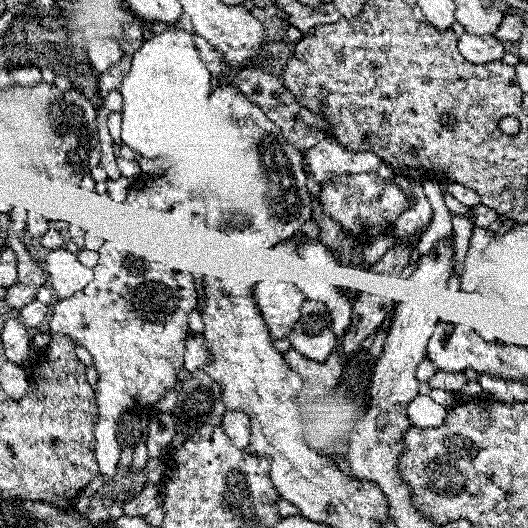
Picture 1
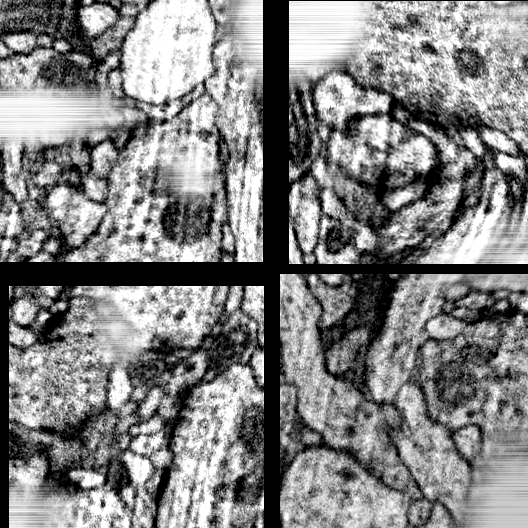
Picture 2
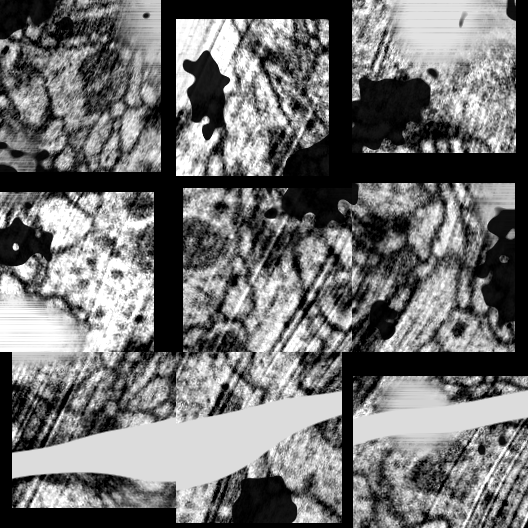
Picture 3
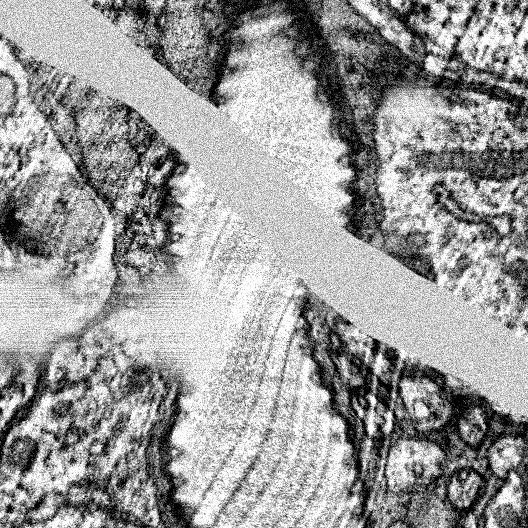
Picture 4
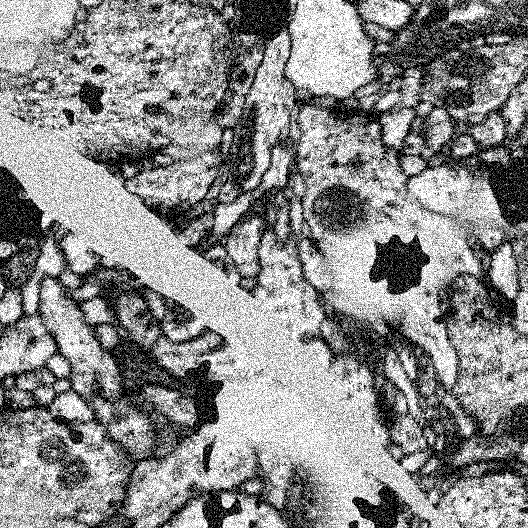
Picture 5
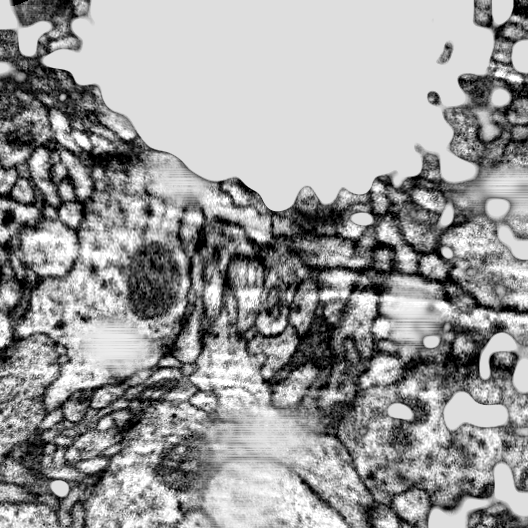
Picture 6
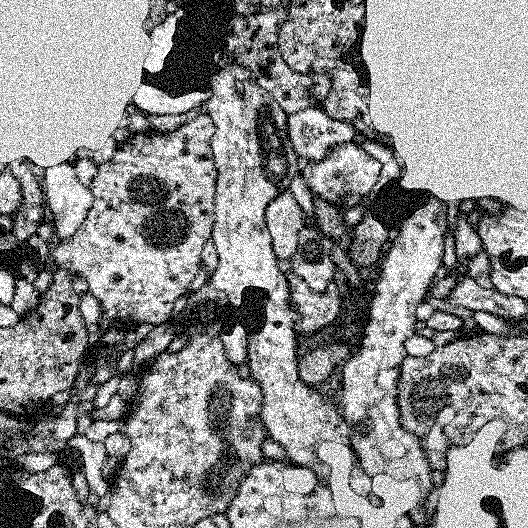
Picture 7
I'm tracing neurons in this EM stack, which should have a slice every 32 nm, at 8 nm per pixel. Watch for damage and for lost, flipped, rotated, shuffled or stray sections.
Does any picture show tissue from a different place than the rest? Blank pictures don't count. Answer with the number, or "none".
4

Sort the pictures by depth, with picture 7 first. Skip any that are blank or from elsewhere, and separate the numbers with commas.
7, 2, 1, 3, 5, 6

